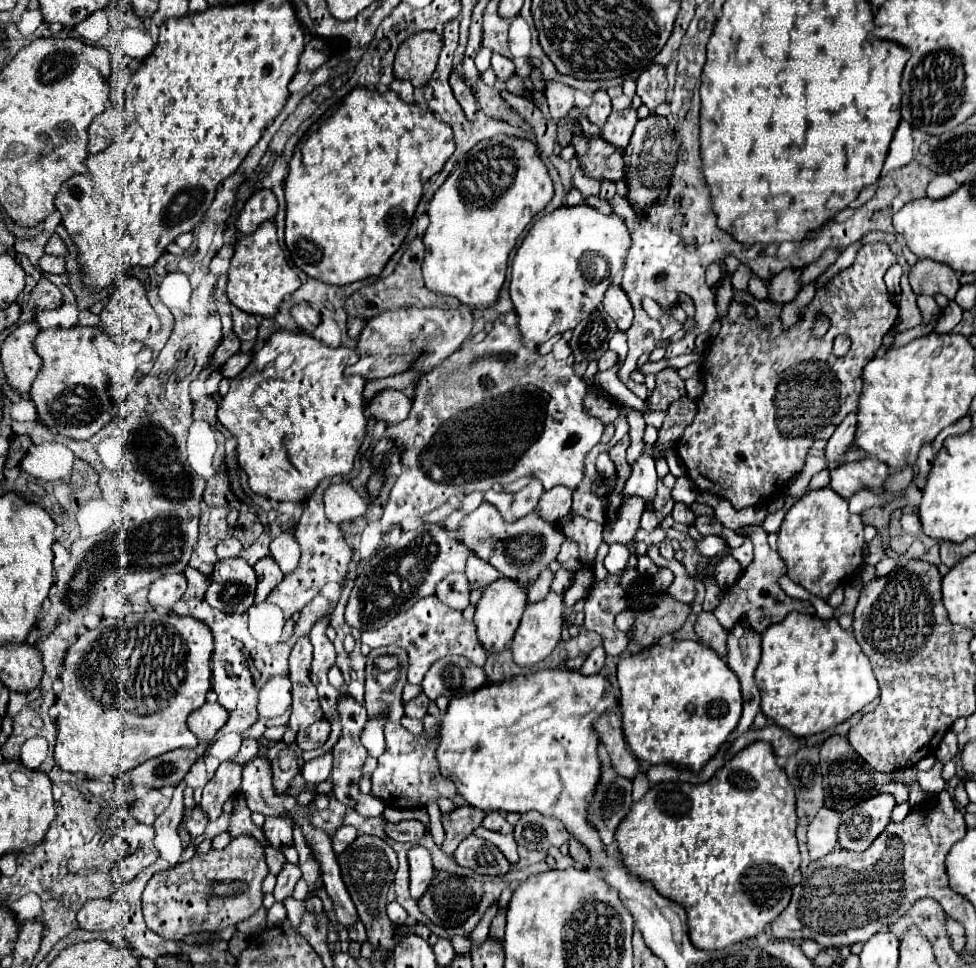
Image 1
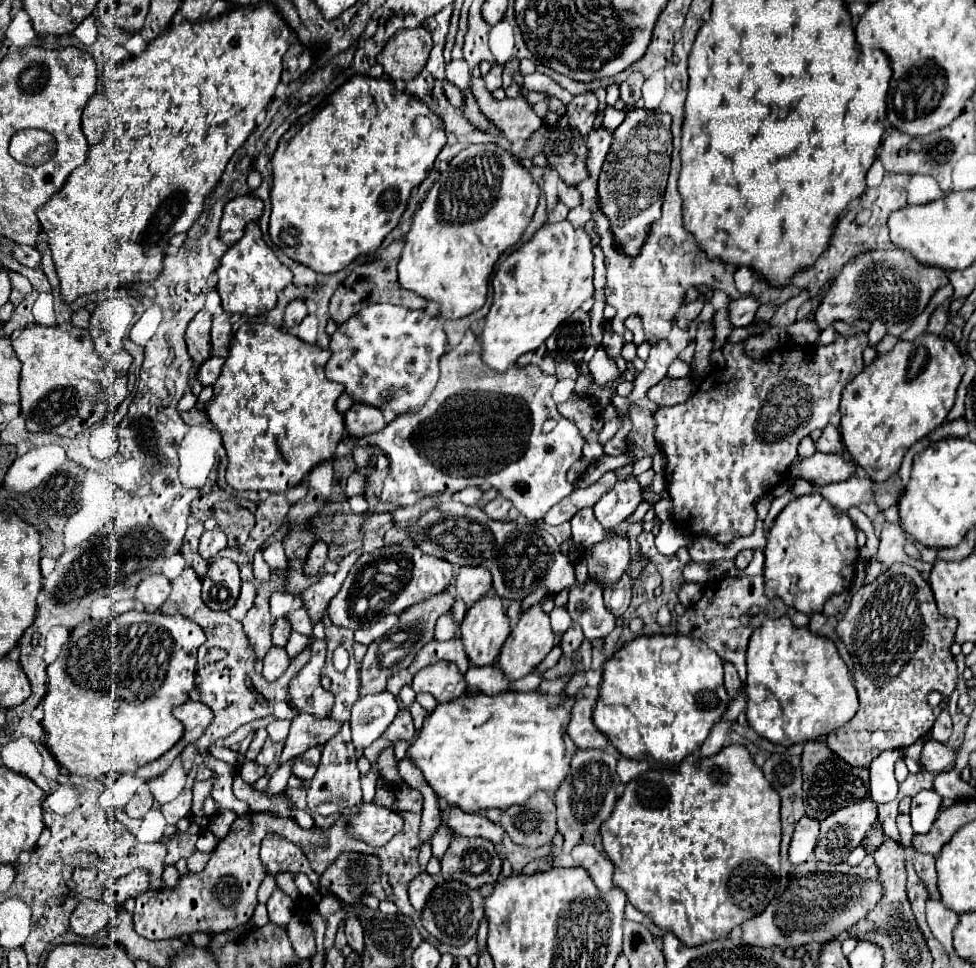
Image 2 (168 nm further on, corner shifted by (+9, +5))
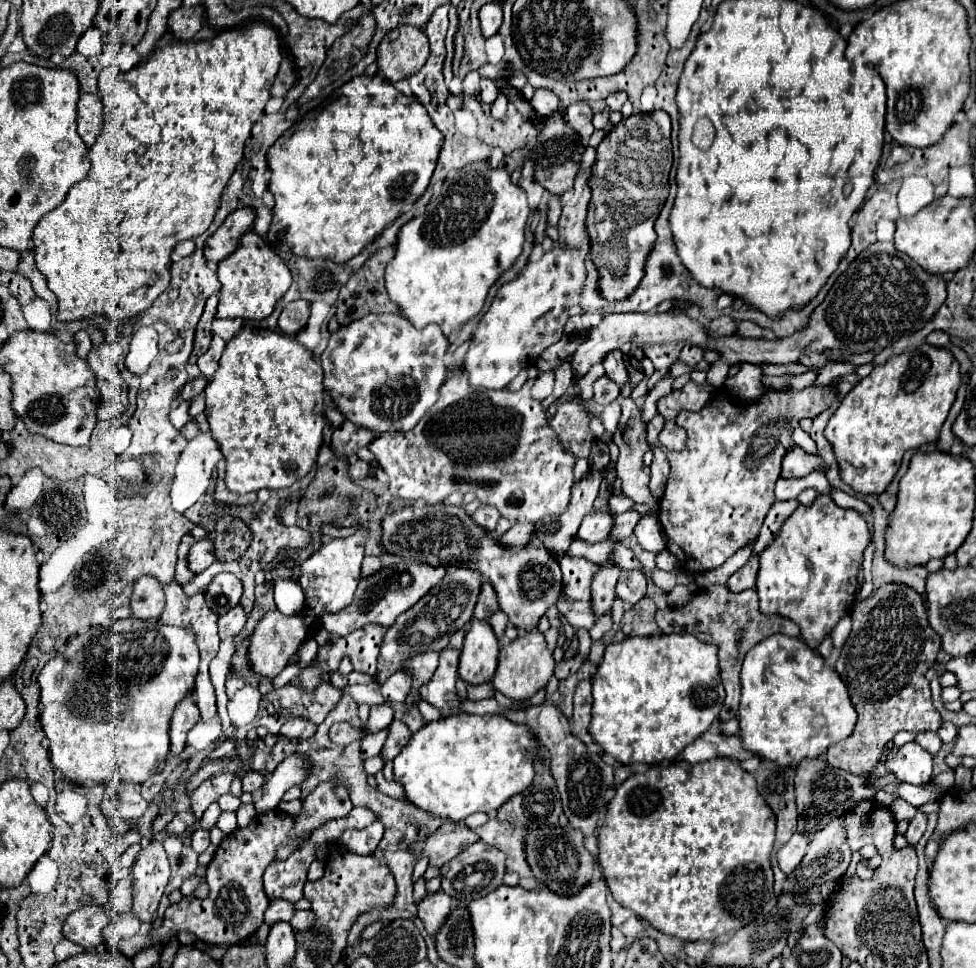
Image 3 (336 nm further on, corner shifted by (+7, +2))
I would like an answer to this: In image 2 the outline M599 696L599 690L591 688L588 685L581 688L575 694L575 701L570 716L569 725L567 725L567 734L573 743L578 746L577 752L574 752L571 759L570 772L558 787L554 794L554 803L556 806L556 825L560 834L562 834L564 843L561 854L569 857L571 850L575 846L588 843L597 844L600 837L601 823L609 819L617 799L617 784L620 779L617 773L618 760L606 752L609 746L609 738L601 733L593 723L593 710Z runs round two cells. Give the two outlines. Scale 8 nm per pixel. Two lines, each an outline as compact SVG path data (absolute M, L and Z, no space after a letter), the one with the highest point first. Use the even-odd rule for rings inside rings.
M588 685L575 694L575 701L567 725L567 734L578 749L597 749L606 751L609 738L601 733L593 723L593 710L599 696L599 690Z
M578 749L571 759L570 772L554 794L556 806L556 825L564 843L561 854L569 857L575 846L588 843L597 844L601 823L609 819L617 799L618 760L609 752L597 749Z

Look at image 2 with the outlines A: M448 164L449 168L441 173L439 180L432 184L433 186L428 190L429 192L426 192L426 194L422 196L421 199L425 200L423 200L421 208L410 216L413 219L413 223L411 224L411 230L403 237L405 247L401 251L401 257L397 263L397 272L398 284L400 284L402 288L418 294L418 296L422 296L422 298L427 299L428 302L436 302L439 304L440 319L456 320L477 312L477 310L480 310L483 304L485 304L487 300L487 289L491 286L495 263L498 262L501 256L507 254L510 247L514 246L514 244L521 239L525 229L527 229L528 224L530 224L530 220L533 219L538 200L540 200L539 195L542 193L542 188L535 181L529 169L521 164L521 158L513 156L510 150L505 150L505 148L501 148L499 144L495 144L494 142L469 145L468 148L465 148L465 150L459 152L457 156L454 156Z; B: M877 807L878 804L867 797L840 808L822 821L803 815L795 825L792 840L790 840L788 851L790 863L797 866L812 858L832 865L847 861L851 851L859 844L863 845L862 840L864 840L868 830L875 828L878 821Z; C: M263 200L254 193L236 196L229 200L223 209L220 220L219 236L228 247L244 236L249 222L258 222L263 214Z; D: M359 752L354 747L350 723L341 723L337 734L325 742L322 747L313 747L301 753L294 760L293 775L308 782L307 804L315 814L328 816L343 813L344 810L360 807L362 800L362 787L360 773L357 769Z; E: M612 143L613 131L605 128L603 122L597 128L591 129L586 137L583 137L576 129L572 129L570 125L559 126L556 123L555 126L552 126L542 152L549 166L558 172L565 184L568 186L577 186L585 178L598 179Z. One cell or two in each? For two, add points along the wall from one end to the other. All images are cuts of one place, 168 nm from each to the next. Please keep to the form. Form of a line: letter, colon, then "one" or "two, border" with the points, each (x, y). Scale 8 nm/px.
A: one
B: two, border (820, 821), (819, 838), (814, 848), (814, 857)
C: one
D: two, border (322, 747), (316, 772), (309, 782)
E: two, border (586, 137), (585, 147), (588, 154), (585, 167), (590, 176)

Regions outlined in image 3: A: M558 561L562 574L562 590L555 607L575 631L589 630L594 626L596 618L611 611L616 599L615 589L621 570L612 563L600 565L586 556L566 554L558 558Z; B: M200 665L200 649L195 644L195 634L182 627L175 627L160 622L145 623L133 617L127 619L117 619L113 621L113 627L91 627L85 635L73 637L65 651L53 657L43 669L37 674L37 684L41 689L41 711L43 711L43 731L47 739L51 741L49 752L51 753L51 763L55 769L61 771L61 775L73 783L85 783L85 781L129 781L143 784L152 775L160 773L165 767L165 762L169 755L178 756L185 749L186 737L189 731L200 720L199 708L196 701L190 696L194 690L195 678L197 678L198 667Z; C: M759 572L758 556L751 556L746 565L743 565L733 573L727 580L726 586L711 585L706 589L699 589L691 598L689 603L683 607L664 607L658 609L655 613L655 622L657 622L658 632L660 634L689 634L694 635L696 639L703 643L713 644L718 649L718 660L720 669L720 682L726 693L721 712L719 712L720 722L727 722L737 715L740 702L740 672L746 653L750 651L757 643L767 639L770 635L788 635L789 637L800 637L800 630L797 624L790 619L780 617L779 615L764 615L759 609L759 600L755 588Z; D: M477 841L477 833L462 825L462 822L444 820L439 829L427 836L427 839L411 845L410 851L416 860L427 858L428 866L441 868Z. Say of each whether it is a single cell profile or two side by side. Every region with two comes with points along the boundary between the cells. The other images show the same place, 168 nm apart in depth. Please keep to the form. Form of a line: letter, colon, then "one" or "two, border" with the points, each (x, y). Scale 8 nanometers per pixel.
A: two, border (601, 565), (595, 571), (589, 587), (589, 606), (595, 618)
B: two, border (189, 694), (173, 708), (170, 715), (168, 736), (169, 752), (171, 754)
C: two, border (726, 586), (735, 592), (748, 588), (753, 589)
D: one

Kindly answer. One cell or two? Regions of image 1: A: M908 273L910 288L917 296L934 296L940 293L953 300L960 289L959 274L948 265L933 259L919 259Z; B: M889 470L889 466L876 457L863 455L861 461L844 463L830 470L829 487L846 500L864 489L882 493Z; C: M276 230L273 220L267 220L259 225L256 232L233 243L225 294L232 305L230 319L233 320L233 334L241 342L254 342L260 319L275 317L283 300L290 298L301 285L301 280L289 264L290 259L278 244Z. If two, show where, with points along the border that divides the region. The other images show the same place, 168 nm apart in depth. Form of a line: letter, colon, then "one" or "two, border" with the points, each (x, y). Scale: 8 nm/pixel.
A: one
B: one
C: two, border (232, 306), (237, 306), (244, 312), (253, 314), (259, 319)

